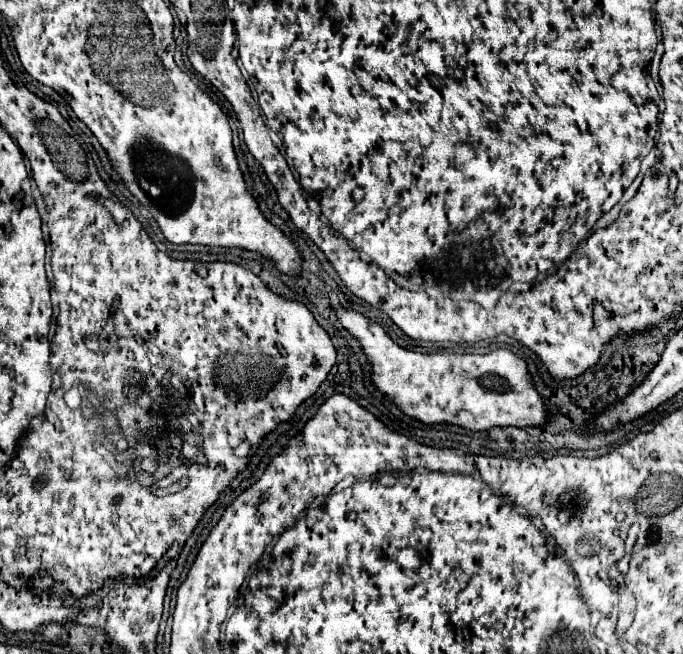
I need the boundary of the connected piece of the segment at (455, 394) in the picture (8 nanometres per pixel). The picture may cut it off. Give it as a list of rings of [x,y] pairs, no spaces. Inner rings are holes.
[[[334,306],[340,324],[360,342],[370,366],[370,380],[406,416],[424,424],[454,424],[466,430],[490,430],[494,426],[542,426],[546,406],[532,386],[526,362],[510,350],[492,354],[454,356],[418,354],[400,348],[376,322],[342,306]]]

